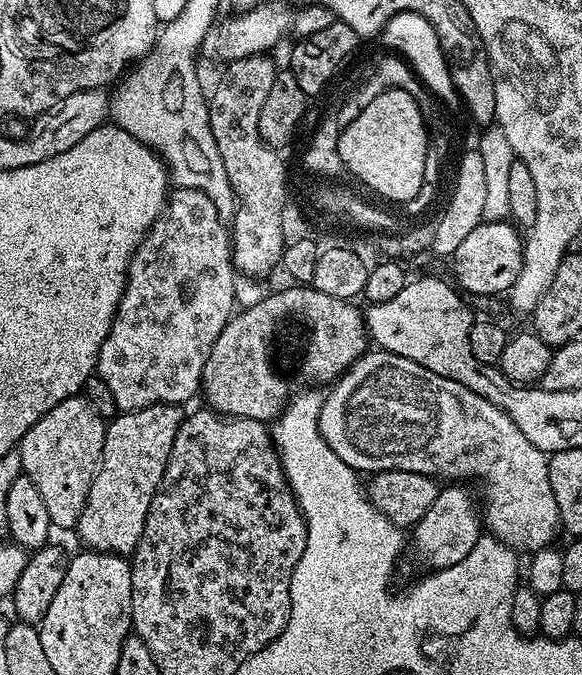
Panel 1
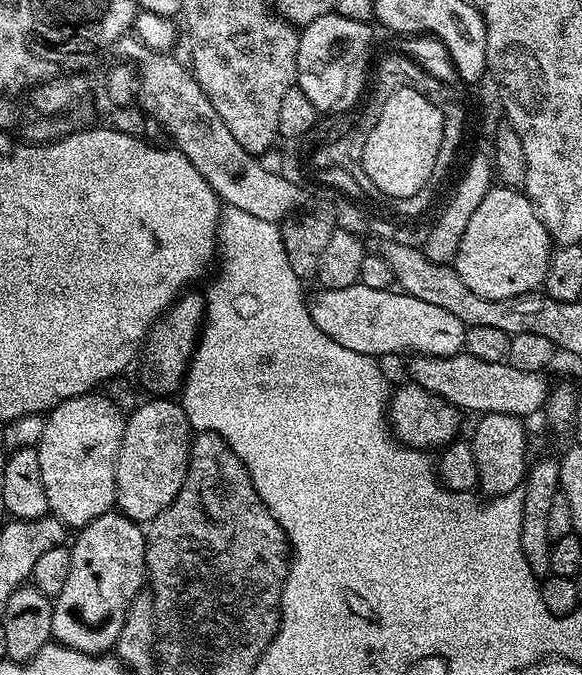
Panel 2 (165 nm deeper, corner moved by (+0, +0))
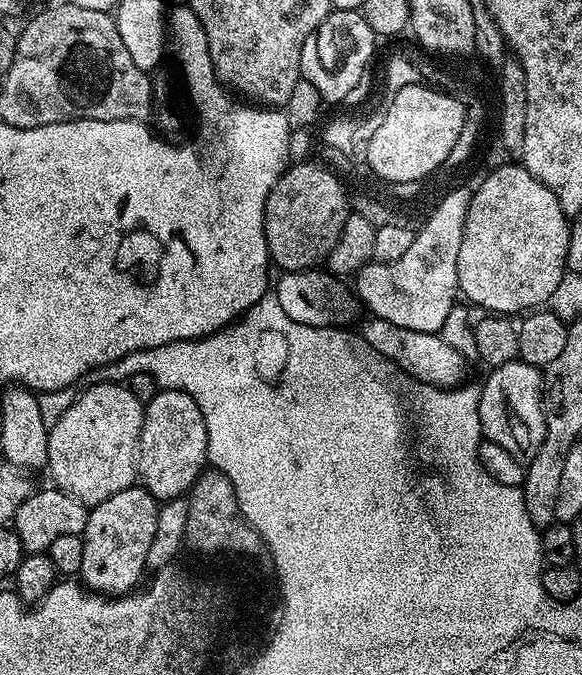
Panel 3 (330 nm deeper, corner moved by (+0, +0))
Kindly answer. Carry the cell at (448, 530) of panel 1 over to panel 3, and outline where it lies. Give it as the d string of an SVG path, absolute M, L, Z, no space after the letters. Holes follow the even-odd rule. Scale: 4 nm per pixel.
M519 358L493 367L488 372L480 388L480 431L483 439L498 442L522 462L527 462L538 454L544 437L544 402L542 399L541 369L530 366Z

